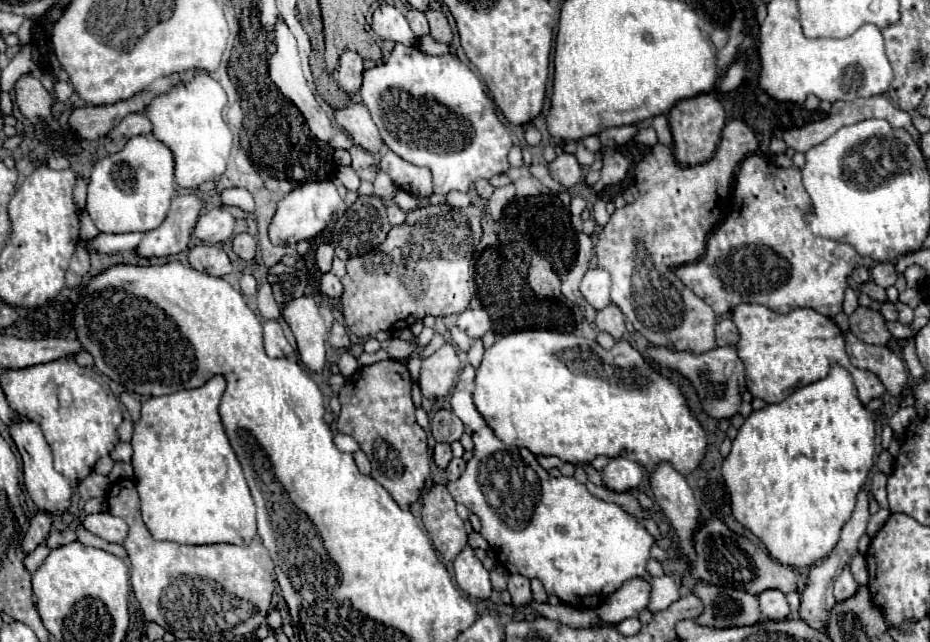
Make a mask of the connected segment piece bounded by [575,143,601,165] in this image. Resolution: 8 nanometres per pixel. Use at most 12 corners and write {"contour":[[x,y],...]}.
{"contour":[[579,143],[575,157],[581,165],[601,159],[601,153],[591,153]]}

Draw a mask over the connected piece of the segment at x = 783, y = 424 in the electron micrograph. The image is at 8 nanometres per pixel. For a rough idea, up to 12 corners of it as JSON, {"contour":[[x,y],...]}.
{"contour":[[853,377],[753,411],[731,513],[781,565],[833,551],[873,467]]}

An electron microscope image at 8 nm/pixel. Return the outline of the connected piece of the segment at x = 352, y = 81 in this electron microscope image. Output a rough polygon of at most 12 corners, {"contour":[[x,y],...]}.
{"contour":[[355,51],[341,55],[337,81],[343,91],[361,89],[363,59]]}

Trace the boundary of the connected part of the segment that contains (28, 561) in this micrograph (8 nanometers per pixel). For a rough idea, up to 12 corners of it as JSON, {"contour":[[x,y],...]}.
{"contour":[[43,543],[25,557],[29,573],[37,571],[50,549]]}

